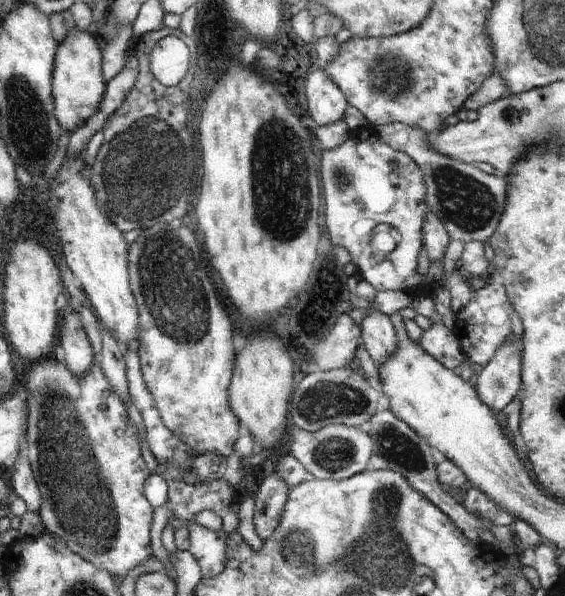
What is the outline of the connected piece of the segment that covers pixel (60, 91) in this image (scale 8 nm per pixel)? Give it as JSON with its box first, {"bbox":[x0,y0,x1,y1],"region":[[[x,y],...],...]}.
{"bbox":[52,28,106,133],"region":[[[73,28],[63,41],[57,43],[52,71],[52,100],[55,117],[63,133],[78,131],[86,121],[94,117],[98,105],[106,91],[106,81],[102,76],[102,55],[95,38],[87,31]]]}

